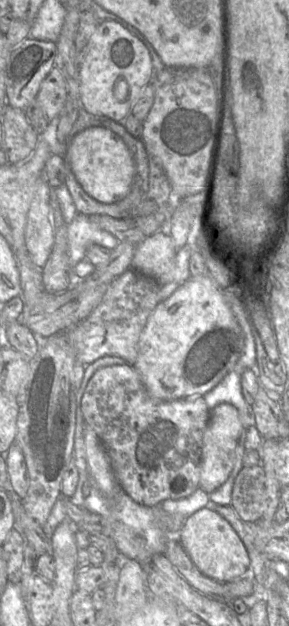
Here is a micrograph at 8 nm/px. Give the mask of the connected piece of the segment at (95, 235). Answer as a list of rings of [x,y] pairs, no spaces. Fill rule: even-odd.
[[[80,213],[68,224],[67,236],[72,268],[86,258],[90,245],[98,244],[113,250],[119,244],[114,235],[99,228],[90,220],[89,215]]]

